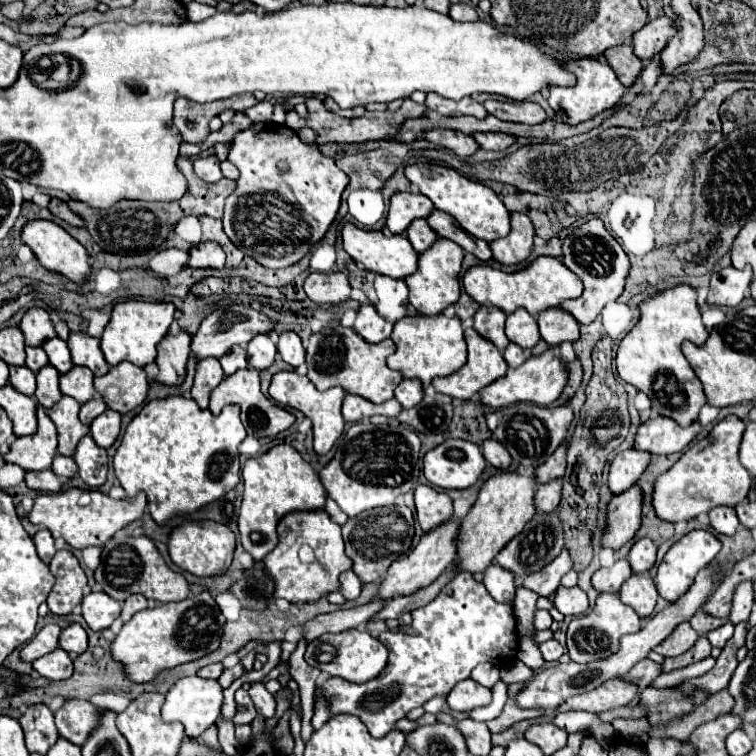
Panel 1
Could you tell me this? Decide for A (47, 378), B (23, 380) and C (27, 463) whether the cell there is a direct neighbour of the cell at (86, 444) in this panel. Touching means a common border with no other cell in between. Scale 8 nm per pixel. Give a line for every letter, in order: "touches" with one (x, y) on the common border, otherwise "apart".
A: apart
B: apart
C: apart

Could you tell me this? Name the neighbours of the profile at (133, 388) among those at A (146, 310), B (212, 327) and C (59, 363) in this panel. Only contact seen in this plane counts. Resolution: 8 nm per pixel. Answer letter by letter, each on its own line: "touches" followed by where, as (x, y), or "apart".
A: touches (129, 361)
B: apart
C: apart

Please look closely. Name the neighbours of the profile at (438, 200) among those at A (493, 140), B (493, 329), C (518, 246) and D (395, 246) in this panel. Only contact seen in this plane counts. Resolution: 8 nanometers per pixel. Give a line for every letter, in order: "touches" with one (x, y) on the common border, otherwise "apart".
A: apart
B: apart
C: touches (507, 234)
D: apart

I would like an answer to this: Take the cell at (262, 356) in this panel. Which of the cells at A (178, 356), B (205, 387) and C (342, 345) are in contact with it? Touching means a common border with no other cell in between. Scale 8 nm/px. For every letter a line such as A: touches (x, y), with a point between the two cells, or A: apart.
A: apart
B: apart
C: apart

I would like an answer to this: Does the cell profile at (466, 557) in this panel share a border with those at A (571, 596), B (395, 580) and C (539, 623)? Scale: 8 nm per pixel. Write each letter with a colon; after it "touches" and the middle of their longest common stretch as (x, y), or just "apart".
A: apart
B: touches (455, 541)
C: apart

